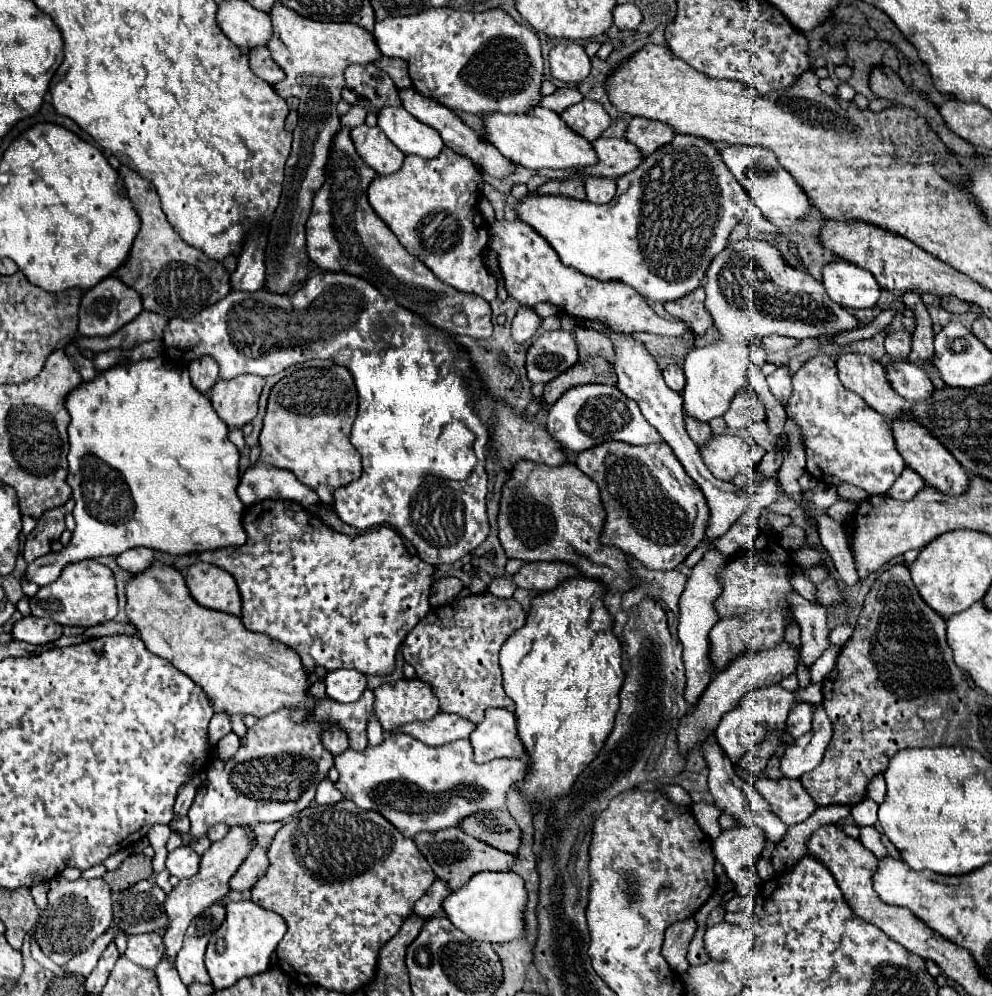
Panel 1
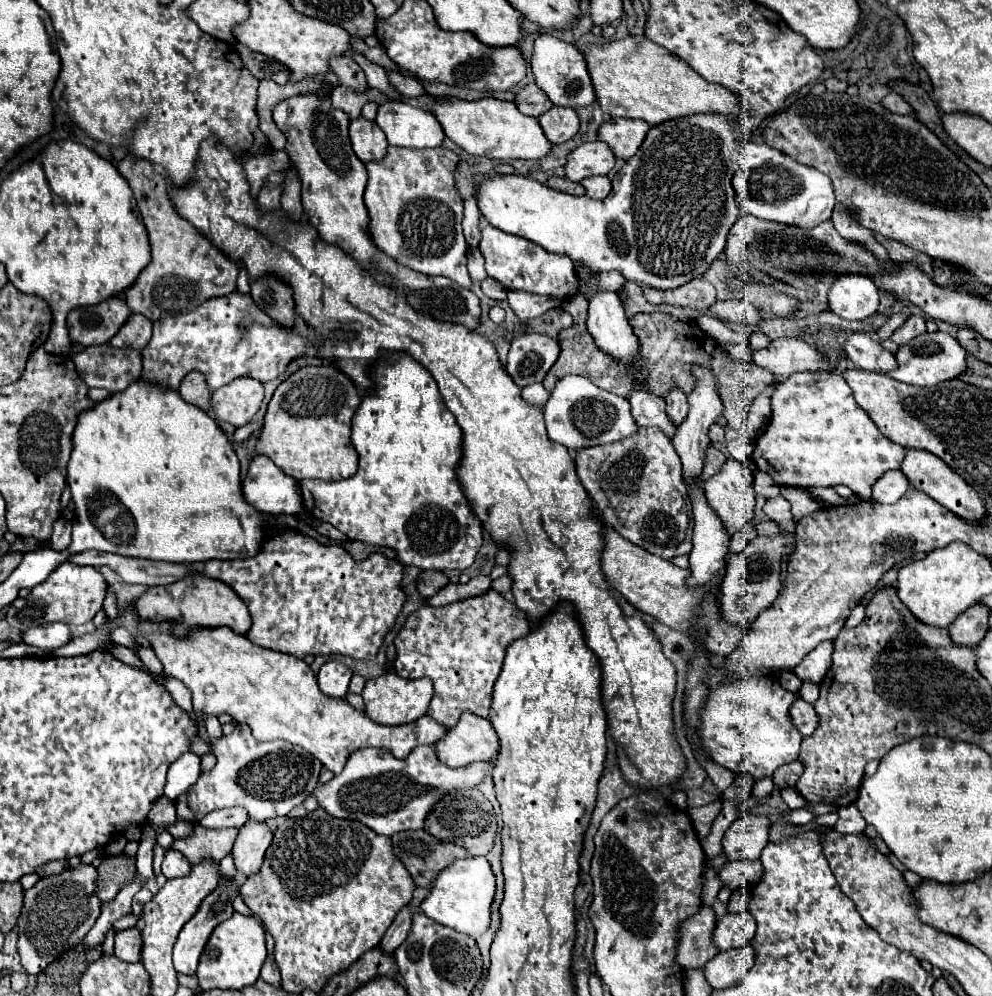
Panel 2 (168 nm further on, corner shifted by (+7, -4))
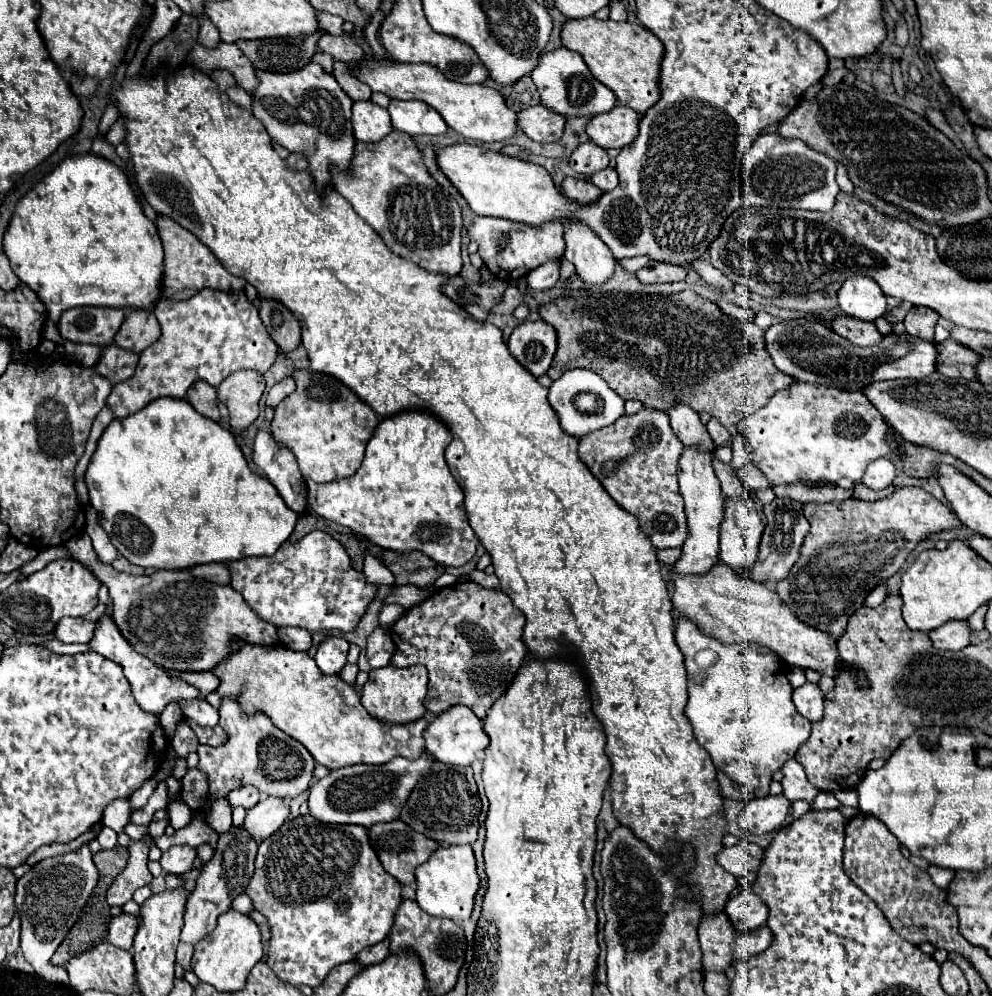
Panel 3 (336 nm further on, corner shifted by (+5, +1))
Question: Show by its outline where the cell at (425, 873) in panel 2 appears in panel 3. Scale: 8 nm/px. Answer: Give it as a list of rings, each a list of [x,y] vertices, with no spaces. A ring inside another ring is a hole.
[[[389,821],[389,823],[379,823],[369,829],[371,845],[375,847],[383,867],[387,873],[391,873],[399,883],[407,885],[415,881],[415,869],[431,857],[431,853],[439,847],[439,841],[431,841],[429,837],[423,837],[423,833],[415,833],[407,823],[403,821]]]

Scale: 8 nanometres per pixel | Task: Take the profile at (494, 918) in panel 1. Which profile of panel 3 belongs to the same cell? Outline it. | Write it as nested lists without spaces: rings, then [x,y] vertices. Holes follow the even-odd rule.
[[[449,845],[439,847],[427,863],[423,863],[417,871],[417,903],[419,907],[433,915],[463,923],[471,917],[475,907],[475,895],[479,891],[479,873],[477,861],[473,855],[471,845]]]

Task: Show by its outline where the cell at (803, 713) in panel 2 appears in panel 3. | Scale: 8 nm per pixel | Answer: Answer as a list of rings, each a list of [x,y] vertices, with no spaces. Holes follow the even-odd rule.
[[[805,683],[793,691],[793,703],[797,711],[811,723],[823,717],[823,691],[817,683]]]

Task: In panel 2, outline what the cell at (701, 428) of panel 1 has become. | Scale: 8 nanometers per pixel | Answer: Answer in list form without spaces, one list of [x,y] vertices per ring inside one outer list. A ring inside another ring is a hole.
[[[709,448],[707,450],[707,458],[705,458],[705,470],[703,470],[703,480],[709,480],[711,476],[717,474],[717,470],[721,470],[721,466],[725,464],[725,456],[717,450],[717,448]]]

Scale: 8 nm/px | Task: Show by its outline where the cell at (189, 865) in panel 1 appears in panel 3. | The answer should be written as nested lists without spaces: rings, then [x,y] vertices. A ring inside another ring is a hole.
[[[183,845],[183,847],[171,847],[163,853],[161,857],[161,867],[167,871],[167,873],[173,873],[173,875],[183,875],[187,873],[189,869],[193,869],[193,861],[195,861],[195,849]]]

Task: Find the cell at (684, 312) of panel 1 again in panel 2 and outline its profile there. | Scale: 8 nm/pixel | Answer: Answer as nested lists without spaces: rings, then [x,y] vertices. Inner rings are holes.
[[[695,278],[675,290],[655,290],[649,286],[643,286],[643,296],[647,302],[653,304],[679,304],[679,306],[691,306],[691,308],[709,308],[715,304],[715,288],[703,280]]]

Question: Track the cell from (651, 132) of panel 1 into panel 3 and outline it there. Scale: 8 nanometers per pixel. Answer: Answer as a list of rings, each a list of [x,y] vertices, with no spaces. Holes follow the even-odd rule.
[[[617,105],[609,113],[595,115],[587,125],[587,135],[593,143],[605,149],[623,149],[635,141],[639,129],[639,113]]]

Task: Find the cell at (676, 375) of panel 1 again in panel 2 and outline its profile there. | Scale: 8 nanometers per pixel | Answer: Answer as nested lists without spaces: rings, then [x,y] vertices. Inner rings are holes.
[[[671,390],[671,394],[665,398],[665,412],[667,412],[667,418],[671,420],[673,426],[679,426],[685,418],[687,418],[687,412],[689,412],[689,404],[687,404],[687,396],[681,392],[681,390]]]

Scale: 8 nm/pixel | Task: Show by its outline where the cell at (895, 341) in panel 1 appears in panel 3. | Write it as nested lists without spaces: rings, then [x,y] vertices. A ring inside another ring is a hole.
[[[913,307],[907,313],[903,325],[905,325],[909,335],[917,335],[917,337],[923,337],[923,339],[933,339],[933,329],[935,329],[937,319],[939,319],[939,315],[933,309]]]

